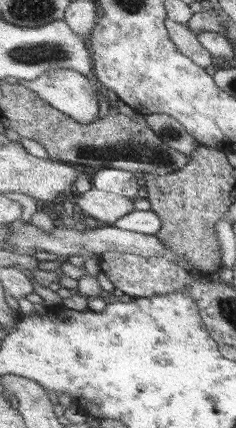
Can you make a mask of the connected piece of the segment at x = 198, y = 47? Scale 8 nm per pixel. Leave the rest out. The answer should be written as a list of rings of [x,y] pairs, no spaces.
[[[170,17],[166,21],[166,25],[172,41],[175,42],[182,53],[187,54],[198,65],[210,68],[213,55],[202,45],[196,33],[188,27],[174,22],[174,19]]]

